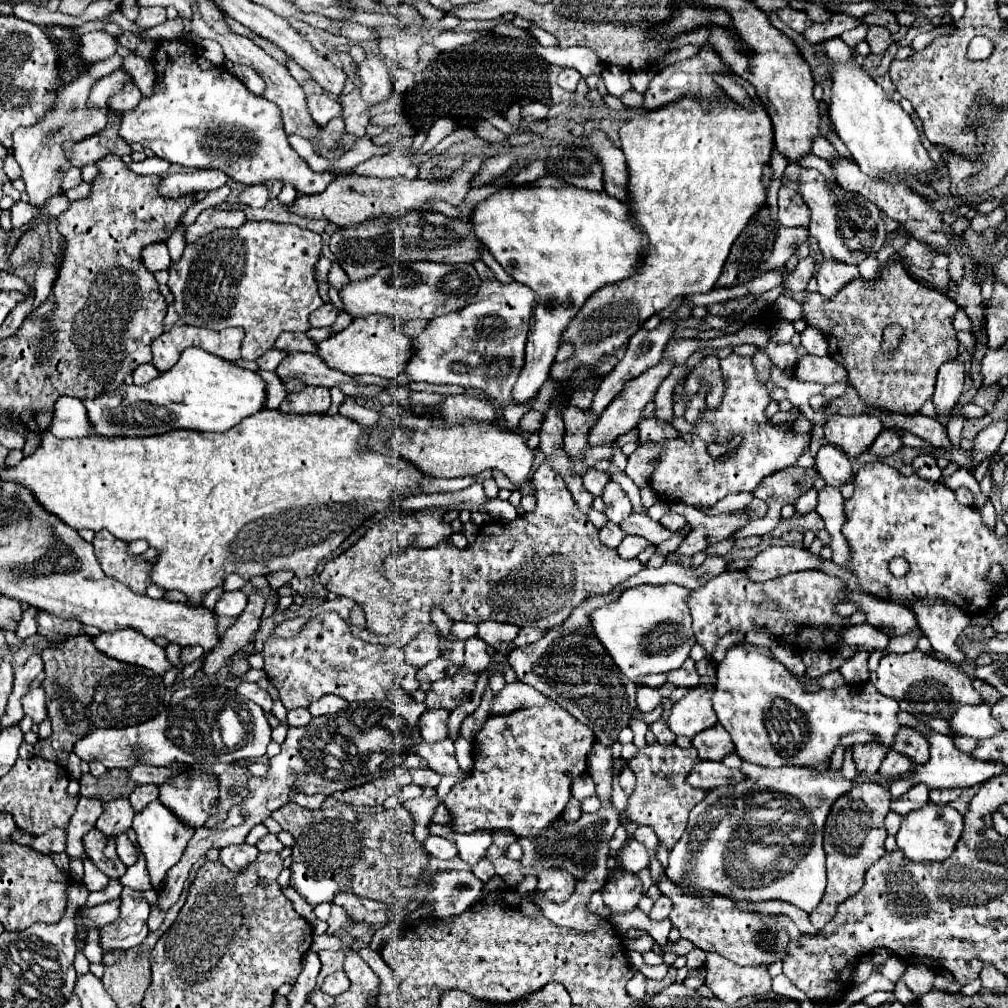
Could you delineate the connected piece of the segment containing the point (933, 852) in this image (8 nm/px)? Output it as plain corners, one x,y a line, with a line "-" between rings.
925,803
921,809
915,809
903,817
901,829
895,835
897,847
905,853
905,857
913,861
943,861
947,859
955,843
959,841
963,831
963,815
955,811
951,805
935,805
935,803

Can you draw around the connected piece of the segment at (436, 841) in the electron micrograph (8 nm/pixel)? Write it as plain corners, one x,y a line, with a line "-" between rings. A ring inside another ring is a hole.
427,837
423,847
427,849
429,855
433,855
437,859
453,859
457,855
455,845
445,837

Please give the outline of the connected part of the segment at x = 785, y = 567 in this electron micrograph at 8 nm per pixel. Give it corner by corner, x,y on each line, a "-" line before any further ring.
767,547
753,559
749,559
749,567
743,573
753,583
763,583
793,571
805,569
821,569
821,559
807,549
795,547

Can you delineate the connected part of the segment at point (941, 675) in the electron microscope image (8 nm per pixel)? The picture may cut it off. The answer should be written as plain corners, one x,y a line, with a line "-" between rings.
919,649
903,655
887,653
881,659
879,669
869,673
869,681
879,693
893,697
903,711
915,715
919,721
931,721
937,717
949,719
961,705
977,705
983,701
981,695
973,689
971,679
961,669
925,655

